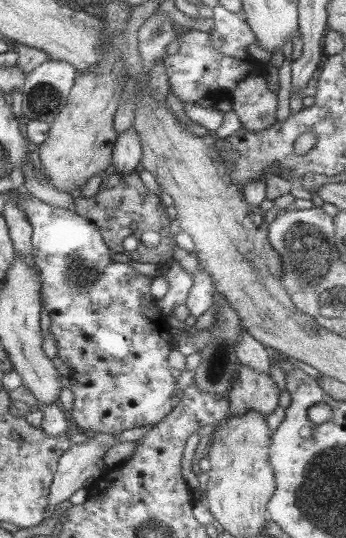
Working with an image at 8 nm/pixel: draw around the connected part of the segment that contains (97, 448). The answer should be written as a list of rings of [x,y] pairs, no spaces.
[[[96,432],[88,436],[86,442],[70,446],[70,449],[60,456],[48,495],[46,519],[52,517],[58,504],[70,500],[78,489],[86,487],[103,475],[96,462],[116,443],[116,434]]]

